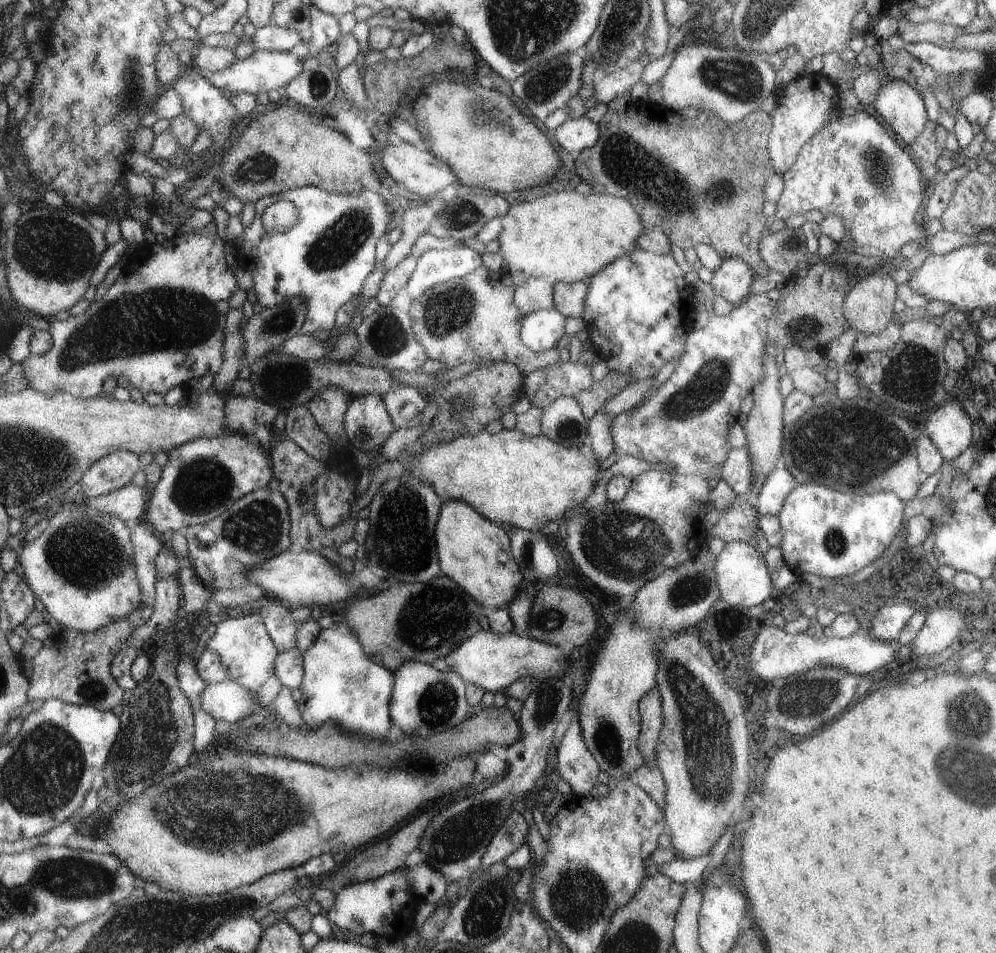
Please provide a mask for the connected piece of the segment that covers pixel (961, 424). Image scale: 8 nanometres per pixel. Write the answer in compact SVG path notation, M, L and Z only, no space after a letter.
M946 399L936 410L929 411L922 434L929 438L943 461L952 461L971 444L971 425L963 406Z

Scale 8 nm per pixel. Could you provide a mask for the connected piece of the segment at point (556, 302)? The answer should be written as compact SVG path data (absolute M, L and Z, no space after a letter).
M575 281L571 283L552 283L553 308L563 314L565 318L581 319L583 310L583 298L587 292L587 281Z

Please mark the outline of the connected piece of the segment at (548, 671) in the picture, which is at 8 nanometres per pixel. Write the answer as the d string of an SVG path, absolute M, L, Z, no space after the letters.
M483 630L469 636L459 648L444 656L444 659L451 671L459 674L465 682L492 693L503 692L515 680L529 676L533 676L537 684L549 678L562 678L566 676L563 670L567 666L561 664L568 662L568 658L558 650L557 645L545 644L513 631L497 634Z

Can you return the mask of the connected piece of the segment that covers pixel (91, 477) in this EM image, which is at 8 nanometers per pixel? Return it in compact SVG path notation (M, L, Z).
M129 450L115 451L100 458L80 480L84 499L103 496L131 484L137 470L143 470L139 455Z

